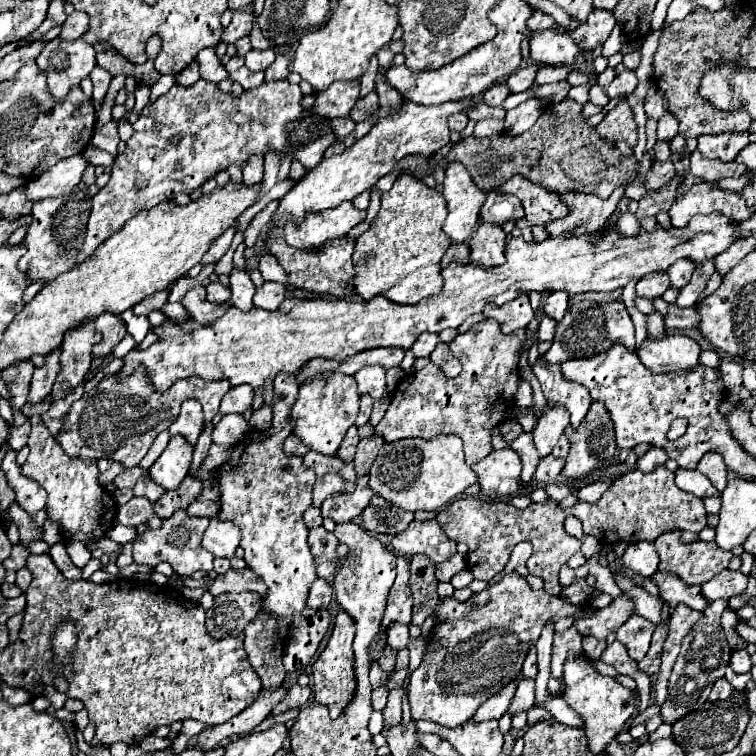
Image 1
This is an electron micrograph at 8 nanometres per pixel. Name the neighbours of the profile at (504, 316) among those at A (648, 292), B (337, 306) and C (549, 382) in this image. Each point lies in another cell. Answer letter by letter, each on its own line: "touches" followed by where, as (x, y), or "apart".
A: apart
B: touches (503, 304)
C: apart

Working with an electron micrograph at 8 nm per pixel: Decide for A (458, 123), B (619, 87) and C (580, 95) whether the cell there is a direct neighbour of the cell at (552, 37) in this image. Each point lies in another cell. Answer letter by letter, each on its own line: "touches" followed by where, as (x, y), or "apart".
A: apart
B: apart
C: apart

